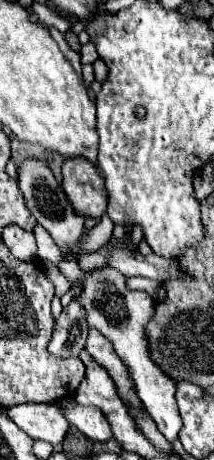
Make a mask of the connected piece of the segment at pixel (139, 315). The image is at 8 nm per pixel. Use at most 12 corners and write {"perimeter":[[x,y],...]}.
{"perimeter":[[34,227],[88,327],[112,343],[168,441],[182,427],[176,383],[150,359],[156,301],[114,267],[84,273]]}

